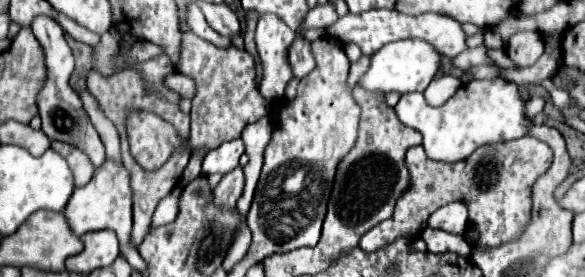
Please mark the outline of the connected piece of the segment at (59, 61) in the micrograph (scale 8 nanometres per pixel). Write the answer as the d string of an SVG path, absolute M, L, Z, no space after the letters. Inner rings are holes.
M40 16L40 20L36 20L36 24L32 24L32 32L38 38L40 46L44 48L44 56L46 56L46 84L38 94L38 110L40 110L40 118L42 118L42 130L50 140L62 140L68 142L76 148L80 148L82 152L88 154L88 158L92 160L94 166L100 166L104 162L104 144L96 132L96 128L92 126L86 110L82 108L82 100L80 96L70 88L68 80L70 74L74 70L74 56L70 52L70 46L64 40L64 32L58 24L52 24L52 20L44 20Z

